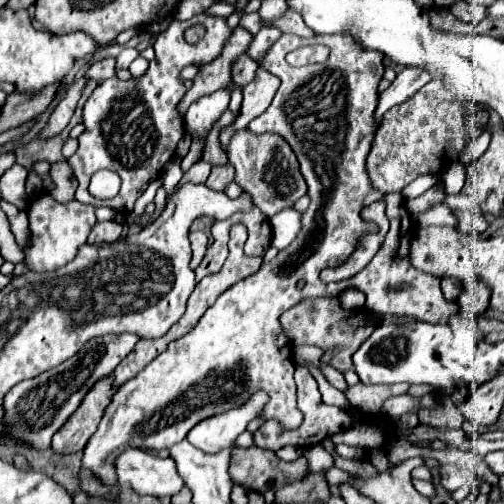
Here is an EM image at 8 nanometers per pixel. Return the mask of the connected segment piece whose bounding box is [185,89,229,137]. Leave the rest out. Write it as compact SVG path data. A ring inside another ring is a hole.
M219 89L211 95L197 99L185 113L187 129L199 133L201 137L207 137L211 125L219 119L219 115L227 109L227 105L229 105L229 89Z

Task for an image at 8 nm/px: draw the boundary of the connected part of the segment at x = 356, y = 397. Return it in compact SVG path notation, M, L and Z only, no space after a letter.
M359 383L355 387L349 387L345 391L345 395L353 407L359 407L359 409L371 411L371 413L381 413L385 399L389 399L393 395L403 395L403 393L407 393L407 389L409 389L407 383L397 383L397 385L365 385L365 383Z

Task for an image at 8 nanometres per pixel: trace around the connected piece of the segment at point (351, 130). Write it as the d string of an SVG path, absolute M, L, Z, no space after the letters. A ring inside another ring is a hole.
M343 33L309 39L311 45L301 49L295 49L295 41L299 41L299 37L281 35L281 39L259 61L261 69L281 79L281 87L269 109L255 117L247 129L255 135L275 133L287 139L295 151L311 197L311 205L305 211L307 217L303 217L303 231L287 249L279 251L269 265L263 265L255 275L245 277L223 291L193 331L169 343L157 359L113 395L97 431L87 441L81 459L81 467L91 469L101 483L115 485L115 459L123 449L169 449L183 441L189 429L201 419L241 405L257 389L265 389L271 397L261 411L261 417L277 419L287 429L299 427L303 415L295 407L295 365L291 361L291 347L285 347L287 339L281 331L279 315L305 297L329 297L355 287L367 295L367 307L371 311L413 315L419 321L429 323L449 323L449 319L459 313L457 303L445 301L441 281L433 275L421 273L409 263L407 239L411 241L413 221L409 219L401 193L383 195L375 191L365 171L365 159L375 133L373 111L377 107L377 85L385 69L384 55L361 49L351 35ZM313 43L327 45L331 53L327 53L323 45ZM375 201L385 203L387 219L391 223L383 245L371 259L369 267L351 279L325 285L319 279L321 269L335 267L355 251L357 237L369 232L371 225L363 221L359 213ZM403 223L405 241L401 257L395 263L401 247L399 233ZM299 281L305 281L303 289L299 287Z

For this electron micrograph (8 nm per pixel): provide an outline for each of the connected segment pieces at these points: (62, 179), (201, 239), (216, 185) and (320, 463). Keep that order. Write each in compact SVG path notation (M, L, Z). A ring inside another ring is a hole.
M63 159L63 161L57 161L51 165L49 169L49 177L53 181L53 191L51 191L51 197L59 203L69 203L75 199L75 191L77 191L77 177L71 169L71 165Z
M197 231L197 233L189 233L189 241L191 241L191 251L193 251L191 269L195 271L207 253L207 237L205 237L205 233Z
M229 163L227 165L217 165L217 167L211 169L211 175L205 181L205 185L215 189L215 191L223 191L233 179L235 179L235 167L231 167Z
M321 445L305 449L305 457L309 459L309 465L313 465L315 471L327 471L327 469L331 469L335 465L333 455L327 453Z

